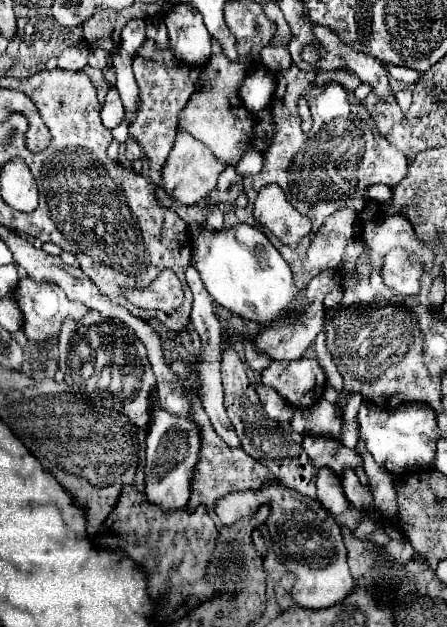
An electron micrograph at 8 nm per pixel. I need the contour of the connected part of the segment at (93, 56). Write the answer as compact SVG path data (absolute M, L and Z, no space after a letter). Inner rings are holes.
M100 48L90 50L90 66L92 66L92 68L104 70L104 68L108 66L108 62L110 62L110 54L108 54L108 52L104 52L104 50L100 50Z

